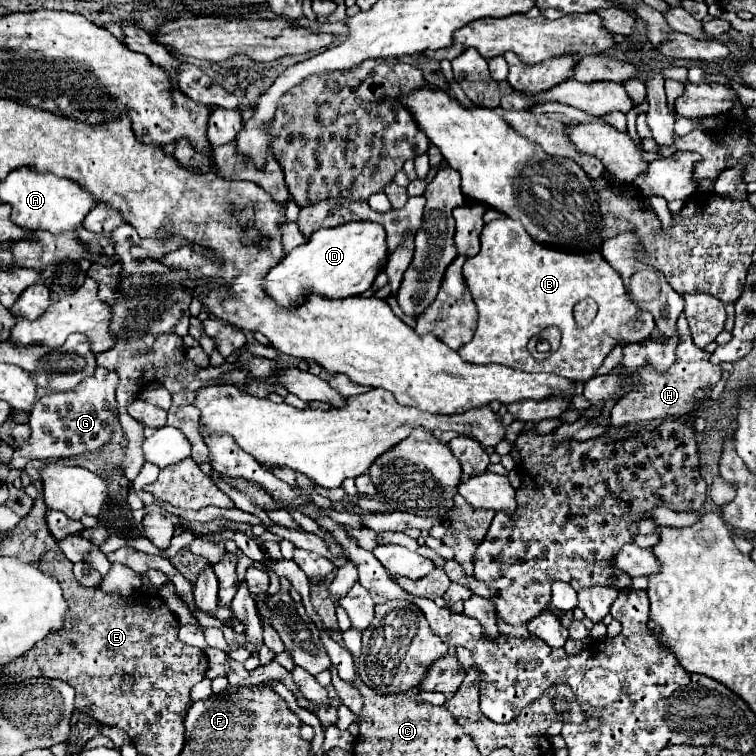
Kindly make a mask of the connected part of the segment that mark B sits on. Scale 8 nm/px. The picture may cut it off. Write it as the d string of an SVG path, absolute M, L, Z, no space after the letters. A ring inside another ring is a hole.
M502 217L484 225L480 233L480 243L482 243L480 253L472 259L466 259L462 267L464 281L470 293L474 295L474 303L478 309L478 323L476 323L474 337L470 343L458 349L458 355L468 363L498 363L498 365L508 365L512 369L520 369L526 373L554 373L570 381L584 383L596 375L606 355L616 345L642 341L650 337L650 333L656 327L652 315L640 309L634 301L630 301L620 275L604 261L600 253L586 253L582 257L582 255L556 251L552 247L544 247L526 233L520 221L514 221L510 217ZM586 297L598 303L598 315L588 327L578 327L572 317L572 307L576 305L576 301L582 301ZM550 325L556 325L562 331L562 343L558 351L552 353L548 359L536 361L528 353L526 343L530 341L532 335L540 333L544 327L550 327Z

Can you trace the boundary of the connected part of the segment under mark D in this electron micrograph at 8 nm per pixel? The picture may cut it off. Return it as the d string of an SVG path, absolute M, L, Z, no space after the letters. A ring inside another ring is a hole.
M352 221L332 229L318 229L304 245L294 247L278 265L268 271L262 287L266 295L282 307L298 307L312 293L318 293L326 299L354 297L370 289L374 277L382 269L380 265L384 257L384 229L378 223Z

